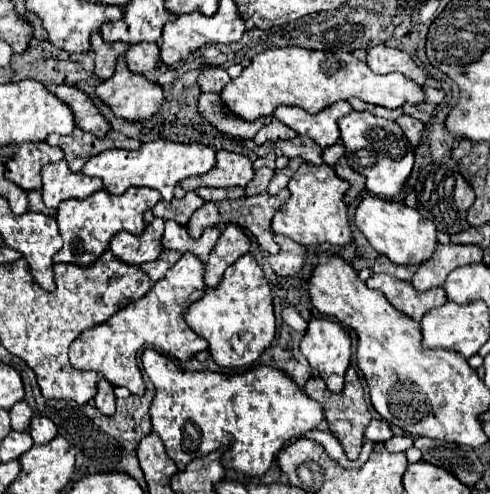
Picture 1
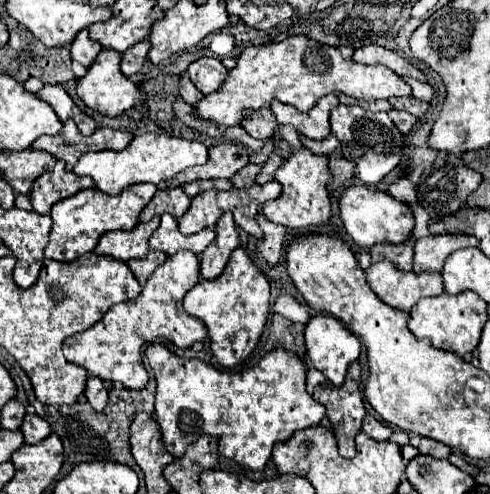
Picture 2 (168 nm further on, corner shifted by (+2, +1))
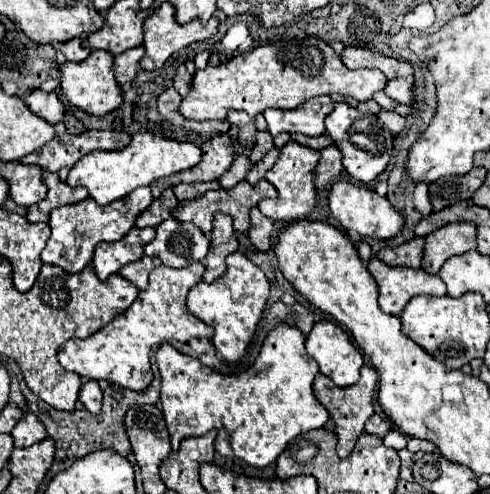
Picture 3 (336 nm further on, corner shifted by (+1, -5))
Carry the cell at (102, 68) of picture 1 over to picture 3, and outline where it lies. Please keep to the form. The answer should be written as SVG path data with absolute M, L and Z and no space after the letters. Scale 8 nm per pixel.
M80 37L70 39L70 41L66 41L66 43L56 43L56 49L58 49L60 53L64 53L64 57L66 57L68 61L74 61L74 63L80 63L80 61L84 61L84 59L90 55L90 49L84 47L84 43L82 43Z

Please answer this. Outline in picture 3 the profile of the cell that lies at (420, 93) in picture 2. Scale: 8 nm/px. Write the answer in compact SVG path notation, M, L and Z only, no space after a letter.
M400 77L400 79L392 79L392 81L386 81L386 87L384 87L384 93L394 99L394 101L400 101L400 103L412 103L412 89L414 89L414 83L410 77Z

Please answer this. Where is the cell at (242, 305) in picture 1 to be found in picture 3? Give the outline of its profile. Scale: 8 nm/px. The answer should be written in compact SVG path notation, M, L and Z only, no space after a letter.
M240 251L228 255L226 265L228 265L226 273L220 279L216 279L214 283L200 281L198 285L194 285L188 293L186 305L192 315L196 315L198 319L202 319L204 323L214 327L212 343L214 343L216 351L226 361L234 363L244 355L244 351L256 331L256 325L258 325L262 311L266 307L266 301L268 301L270 283L266 279L266 275L262 273L262 269L258 265L254 265L248 257L244 257Z

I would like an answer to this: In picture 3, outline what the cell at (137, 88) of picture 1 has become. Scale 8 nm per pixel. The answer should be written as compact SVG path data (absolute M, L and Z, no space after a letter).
M92 51L88 55L88 59L84 59L82 63L66 61L64 65L58 65L62 95L72 105L76 105L82 111L92 113L92 115L106 115L114 109L118 109L122 105L122 93L120 93L120 87L114 79L112 65L114 65L114 57L108 55L108 51Z

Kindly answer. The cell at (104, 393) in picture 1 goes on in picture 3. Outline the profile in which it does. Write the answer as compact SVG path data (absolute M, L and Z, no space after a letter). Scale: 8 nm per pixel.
M92 379L84 381L84 385L80 389L80 401L82 401L82 405L92 415L98 415L100 413L100 407L102 407L102 391L100 391L100 387L98 387L96 381L92 381Z

